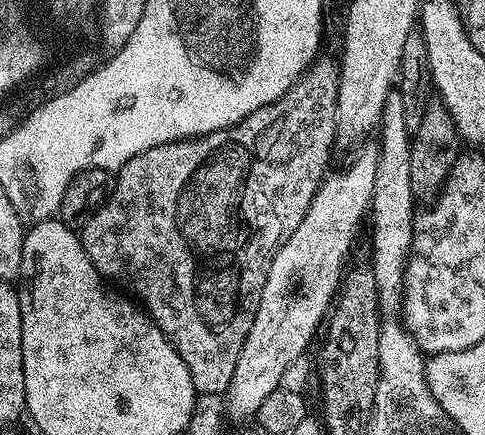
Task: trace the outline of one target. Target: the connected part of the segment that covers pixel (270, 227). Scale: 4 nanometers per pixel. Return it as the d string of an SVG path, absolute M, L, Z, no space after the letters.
M318 57L317 61L302 74L299 81L277 102L259 108L251 116L236 122L234 126L228 126L225 130L216 130L210 134L198 134L195 138L183 138L179 142L159 144L155 148L147 148L131 156L131 160L127 160L127 164L123 164L121 169L116 171L109 198L97 209L96 214L91 216L91 220L87 220L87 224L80 227L79 237L91 264L95 264L102 279L110 283L118 282L122 286L120 287L122 291L130 290L125 292L140 303L145 313L153 319L154 324L165 333L175 352L179 352L183 364L187 364L193 386L198 394L224 395L228 391L231 376L235 376L235 364L239 360L239 352L243 352L245 337L259 308L259 296L263 292L263 284L267 280L271 260L277 255L277 250L285 243L286 238L291 236L291 232L299 228L311 200L327 177L327 171L330 169L328 168L329 157L332 156L333 150L335 151L337 140L339 66L334 59L332 62L325 57Z

